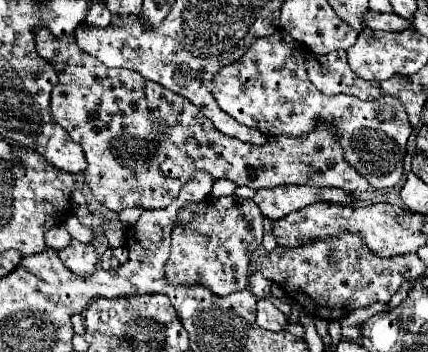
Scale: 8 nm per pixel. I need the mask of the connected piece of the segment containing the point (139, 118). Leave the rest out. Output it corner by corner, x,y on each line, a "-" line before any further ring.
37,27
33,33
37,41
37,53
57,67
59,83
51,91
51,113
55,121
71,135
71,139
83,147
87,159
85,181
91,187
93,197
109,211
121,211
125,207
167,207
197,169
209,171
213,179
229,179
251,189
271,189
293,183
311,187
339,187
351,193
363,193
369,187
367,179
363,179
357,171
353,171
353,167
349,167
349,163
345,163
337,133
333,133
327,123
317,123
309,135
277,135
269,137
267,145
251,147
249,143
241,143
239,139
217,131
213,123
209,123
209,119
205,119
205,115
201,115
201,111
197,111
197,107
193,107
193,103
189,103
185,97
145,79
137,71
109,69
99,59
89,57
89,53
79,49
75,33
61,39
53,37
45,27

